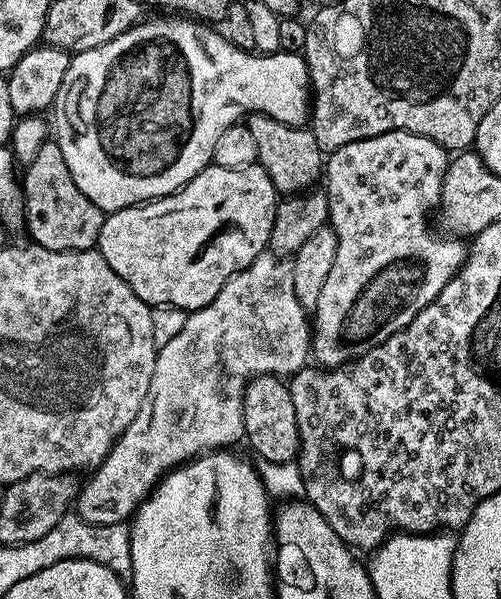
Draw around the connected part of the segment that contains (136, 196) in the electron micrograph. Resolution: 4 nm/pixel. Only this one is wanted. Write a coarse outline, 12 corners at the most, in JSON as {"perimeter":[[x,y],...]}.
{"perimeter":[[145,18],[54,104],[105,213],[173,195],[249,115],[310,119],[303,54]]}

